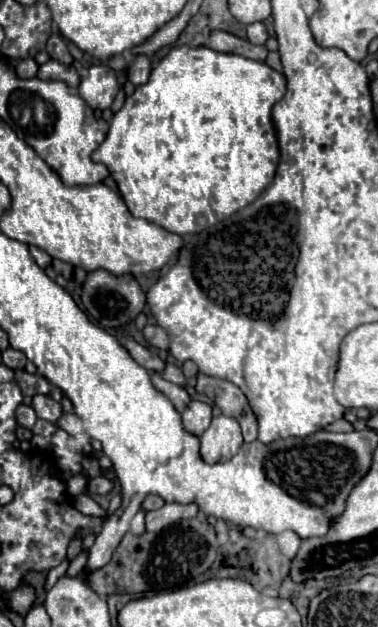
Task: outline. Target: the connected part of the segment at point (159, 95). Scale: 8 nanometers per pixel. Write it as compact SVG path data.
M178 46L172 48L162 60L160 64L152 70L152 76L148 80L148 84L138 86L136 92L132 96L126 98L122 110L118 114L114 114L114 120L110 124L110 132L106 136L106 140L94 150L92 160L94 162L102 162L108 166L112 178L118 182L122 200L126 202L128 210L132 212L132 216L136 218L144 218L168 232L174 234L196 234L208 226L214 226L216 222L232 216L234 212L242 210L244 206L248 206L250 202L254 202L258 198L258 194L274 180L276 174L276 166L280 160L280 150L278 150L278 138L276 138L276 130L272 124L272 106L282 100L286 92L286 84L284 84L284 74L276 72L274 68L270 68L264 62L258 60L250 60L238 54L220 54L214 52L210 48L188 48L188 46Z

